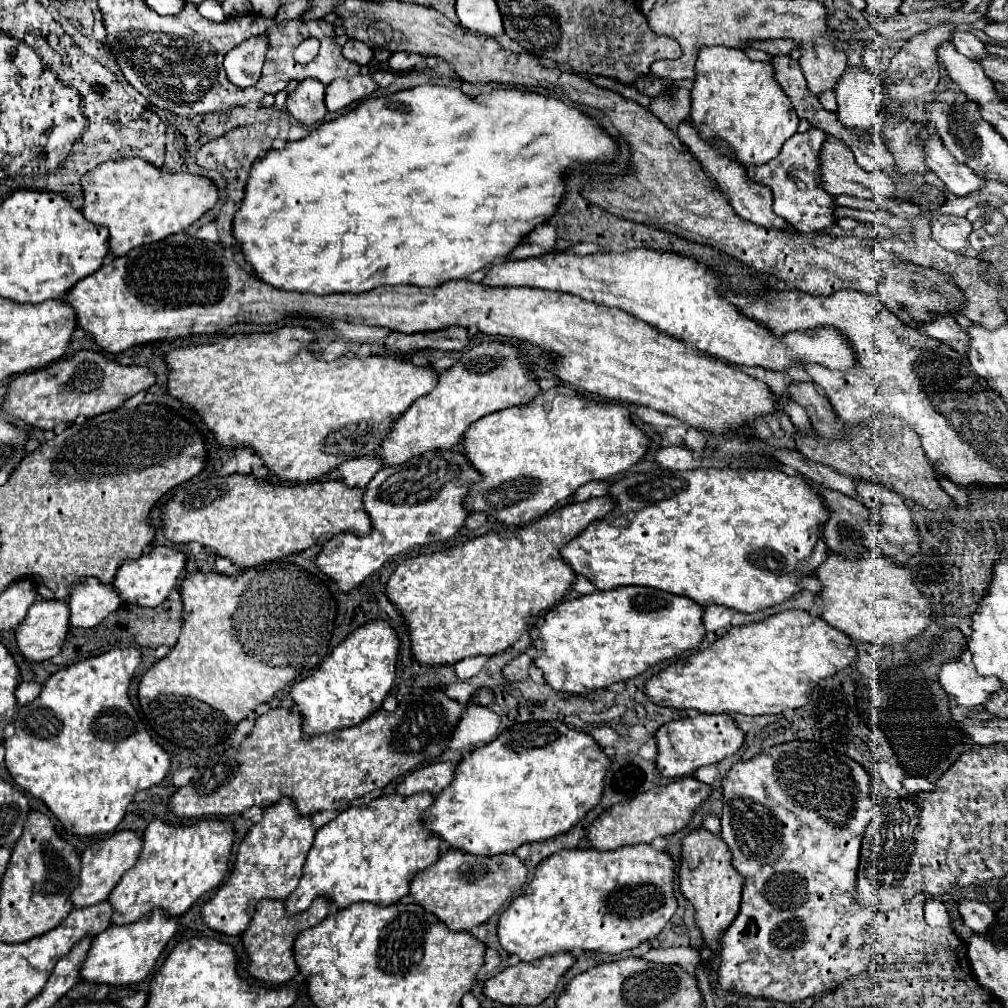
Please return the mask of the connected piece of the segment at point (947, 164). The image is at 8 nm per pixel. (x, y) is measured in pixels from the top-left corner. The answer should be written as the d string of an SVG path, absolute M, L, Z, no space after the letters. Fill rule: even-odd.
M932 135L928 139L928 153L926 153L926 167L932 169L950 189L950 193L954 195L968 195L972 191L980 191L984 187L982 177L970 173L970 169L966 169L966 165L954 161L954 157L950 157L950 153L946 153L942 141L938 135Z

